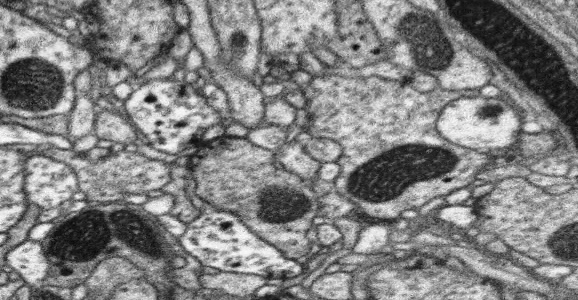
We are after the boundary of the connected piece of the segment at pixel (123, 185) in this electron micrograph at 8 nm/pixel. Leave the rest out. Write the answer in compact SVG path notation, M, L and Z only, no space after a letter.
M51 147L44 150L43 155L56 161L67 163L76 172L78 187L87 195L89 203L109 204L124 201L125 194L144 194L146 191L163 189L172 182L171 167L164 160L148 159L138 152L121 150L116 154L108 154L98 162L90 162L85 156L77 156L72 149Z

